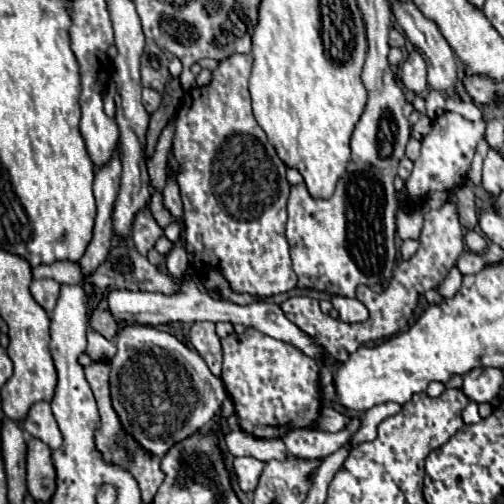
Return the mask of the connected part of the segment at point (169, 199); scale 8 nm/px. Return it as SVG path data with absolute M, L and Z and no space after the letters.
M175 175L165 185L163 203L173 215L177 215L177 217L183 215L183 205L181 205L181 195L179 195L179 187L177 187L177 181L175 181Z

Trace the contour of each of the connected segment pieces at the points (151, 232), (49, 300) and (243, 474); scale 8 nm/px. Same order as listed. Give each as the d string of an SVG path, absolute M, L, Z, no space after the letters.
M143 209L135 221L133 221L133 241L141 255L147 255L149 249L153 249L155 241L163 235L163 229L157 225L149 209Z
M33 279L31 295L47 313L53 313L53 307L55 307L57 295L59 295L59 287L61 285L55 279Z
M237 457L235 459L235 473L237 473L237 479L239 479L239 487L243 491L253 491L257 481L259 481L259 475L263 471L263 461L257 461L253 457Z

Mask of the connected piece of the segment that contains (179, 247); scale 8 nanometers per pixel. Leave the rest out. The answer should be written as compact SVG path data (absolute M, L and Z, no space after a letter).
M177 239L173 243L173 249L167 255L167 271L171 277L181 279L181 275L187 269L187 251L185 251L185 243L183 239Z

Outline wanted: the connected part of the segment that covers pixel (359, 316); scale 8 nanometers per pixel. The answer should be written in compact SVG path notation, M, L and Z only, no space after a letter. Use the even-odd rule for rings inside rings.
M333 297L331 303L339 311L339 319L345 321L345 323L359 323L359 321L369 319L369 311L367 311L367 307L359 299Z

